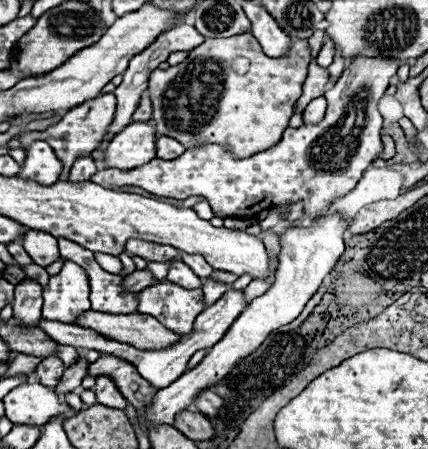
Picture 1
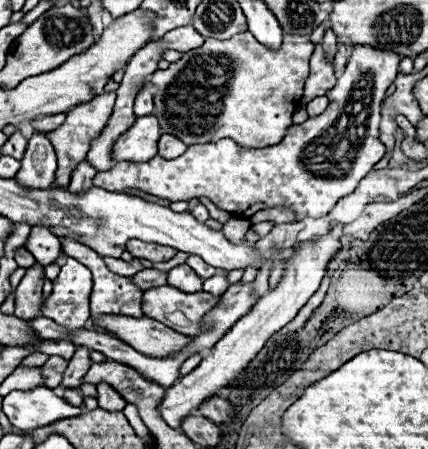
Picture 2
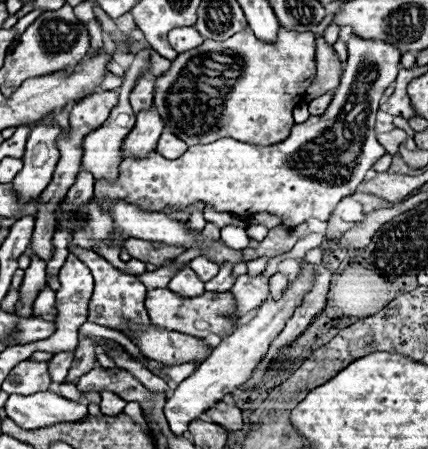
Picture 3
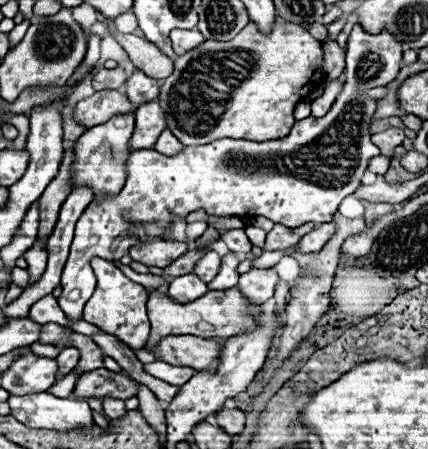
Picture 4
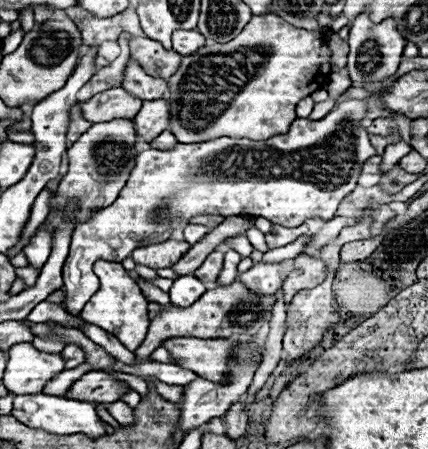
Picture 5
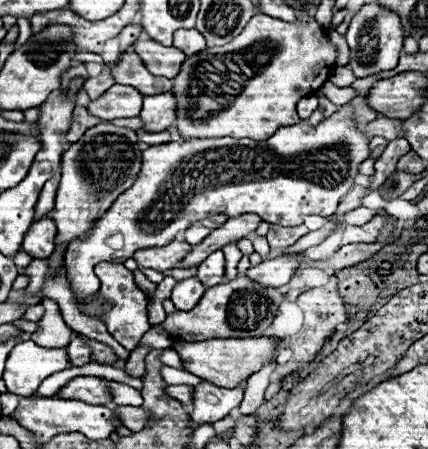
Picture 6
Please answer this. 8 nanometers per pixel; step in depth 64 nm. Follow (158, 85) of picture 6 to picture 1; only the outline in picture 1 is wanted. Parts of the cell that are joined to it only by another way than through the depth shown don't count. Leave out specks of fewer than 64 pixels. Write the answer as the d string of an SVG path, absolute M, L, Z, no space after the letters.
M144 94L142 100L140 100L138 110L136 110L134 116L132 116L132 122L138 122L138 120L150 120L150 118L152 118L152 104L150 104L148 96Z

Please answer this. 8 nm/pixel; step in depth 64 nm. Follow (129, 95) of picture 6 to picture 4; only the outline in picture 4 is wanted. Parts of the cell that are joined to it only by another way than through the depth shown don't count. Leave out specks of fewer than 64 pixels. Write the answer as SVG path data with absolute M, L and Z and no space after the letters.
M100 90L86 100L80 100L74 108L74 120L86 128L98 126L110 120L114 114L136 110L120 90Z

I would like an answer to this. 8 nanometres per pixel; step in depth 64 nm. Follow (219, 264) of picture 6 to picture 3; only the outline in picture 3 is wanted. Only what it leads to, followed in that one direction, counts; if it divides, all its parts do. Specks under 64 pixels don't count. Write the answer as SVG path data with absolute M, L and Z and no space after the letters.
M196 256L196 258L192 258L190 260L190 268L200 276L200 280L210 280L210 278L214 278L216 274L218 274L218 266L216 264L212 264L210 260L206 260L204 256Z

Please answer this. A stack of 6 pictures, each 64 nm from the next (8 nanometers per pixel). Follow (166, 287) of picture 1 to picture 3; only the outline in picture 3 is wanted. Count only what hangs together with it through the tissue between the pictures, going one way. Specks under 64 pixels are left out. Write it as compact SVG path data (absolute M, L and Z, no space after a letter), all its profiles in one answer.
M154 288L154 290L148 290L144 304L146 304L148 316L154 324L160 324L164 328L172 328L176 332L188 332L190 336L196 336L196 338L206 338L210 334L226 336L238 324L238 320L232 322L228 318L236 308L230 292L222 292L222 294L204 292L202 296L184 298L184 296L178 296L176 292L168 290L168 288Z

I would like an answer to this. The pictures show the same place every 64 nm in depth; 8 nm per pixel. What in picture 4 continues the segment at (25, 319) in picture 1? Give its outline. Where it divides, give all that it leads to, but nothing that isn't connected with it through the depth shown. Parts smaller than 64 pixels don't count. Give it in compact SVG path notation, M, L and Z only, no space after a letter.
M36 242L26 254L24 258L28 260L28 274L30 274L30 284L34 284L36 280L42 278L44 268L46 268L46 250L44 244Z

